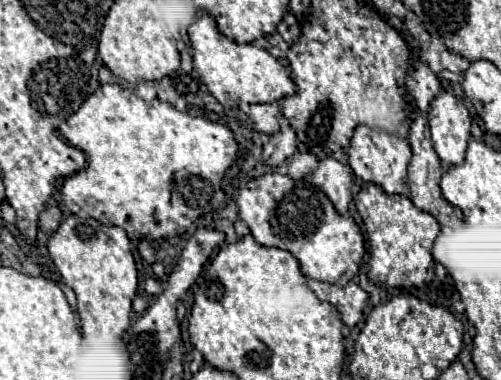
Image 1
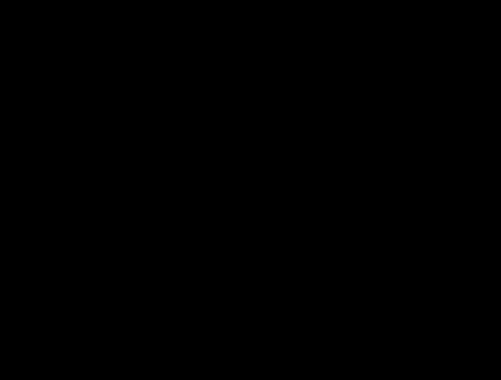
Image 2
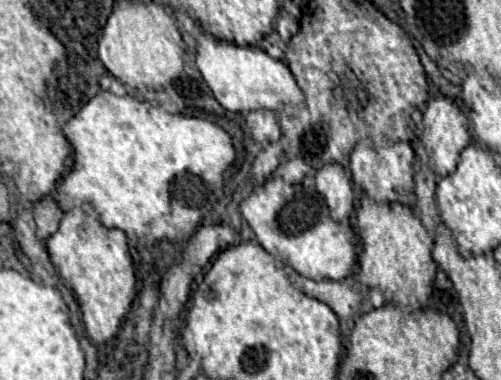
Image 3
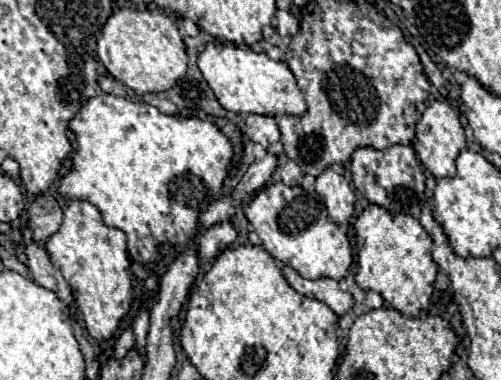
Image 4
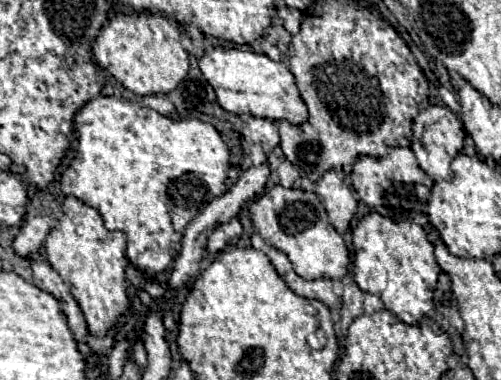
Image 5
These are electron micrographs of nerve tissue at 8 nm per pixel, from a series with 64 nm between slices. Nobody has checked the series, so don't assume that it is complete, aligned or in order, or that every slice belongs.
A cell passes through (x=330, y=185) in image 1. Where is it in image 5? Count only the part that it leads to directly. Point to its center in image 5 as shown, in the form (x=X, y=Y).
(x=333, y=192)

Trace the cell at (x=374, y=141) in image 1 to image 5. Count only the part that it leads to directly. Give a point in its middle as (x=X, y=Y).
(x=396, y=188)

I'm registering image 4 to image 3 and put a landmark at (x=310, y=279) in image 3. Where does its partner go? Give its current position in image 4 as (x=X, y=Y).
(x=310, y=279)

